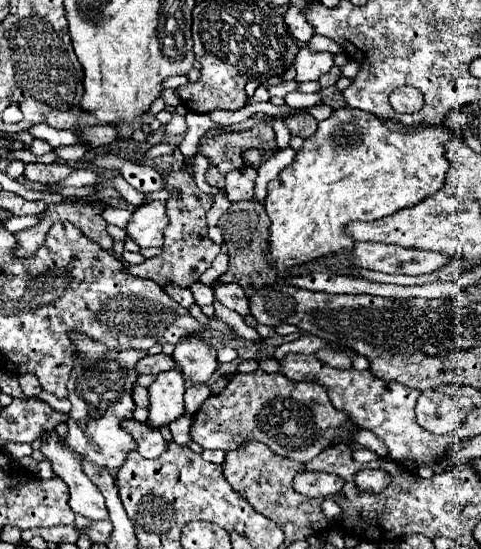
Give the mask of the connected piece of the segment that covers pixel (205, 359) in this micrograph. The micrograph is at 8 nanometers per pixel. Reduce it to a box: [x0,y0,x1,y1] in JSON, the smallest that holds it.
[173,335,215,385]

